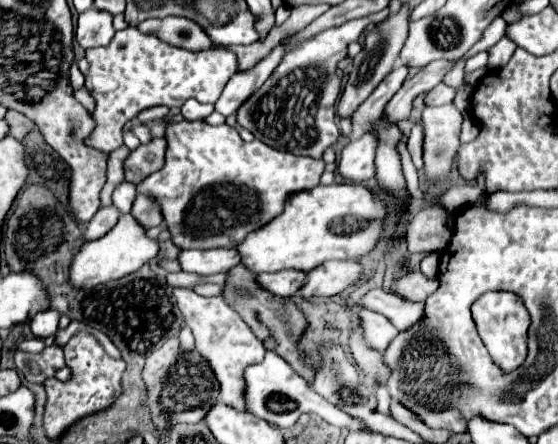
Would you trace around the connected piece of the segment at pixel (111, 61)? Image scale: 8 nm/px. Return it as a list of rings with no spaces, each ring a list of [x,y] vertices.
[[[127,27],[117,31],[113,41],[105,47],[87,49],[89,73],[85,77],[85,87],[95,99],[93,117],[97,121],[95,131],[85,145],[103,149],[111,153],[123,145],[123,127],[127,121],[135,119],[143,109],[155,105],[181,107],[187,99],[197,99],[201,103],[215,103],[237,71],[237,57],[225,47],[213,45],[209,51],[191,53],[161,41],[155,35],[145,35],[137,27]]]

